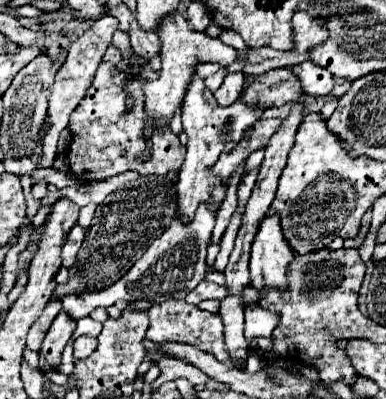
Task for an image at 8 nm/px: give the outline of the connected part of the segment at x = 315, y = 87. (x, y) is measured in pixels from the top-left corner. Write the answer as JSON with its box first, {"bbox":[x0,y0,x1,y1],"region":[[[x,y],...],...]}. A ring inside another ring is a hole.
{"bbox":[292,60,334,96],"region":[[[306,60],[300,66],[298,64],[292,66],[292,70],[298,72],[298,80],[302,82],[304,94],[310,94],[310,96],[326,96],[334,88],[332,74],[326,68],[318,66],[318,64],[310,62],[310,60]]]}

